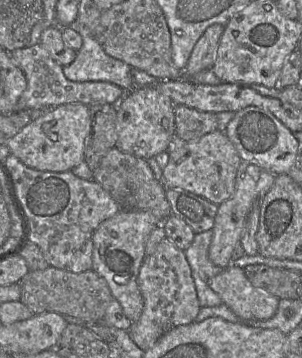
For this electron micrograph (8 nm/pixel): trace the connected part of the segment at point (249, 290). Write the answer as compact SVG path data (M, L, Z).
M232 263L207 283L241 321L267 320L277 311L279 298L253 286L244 269Z

